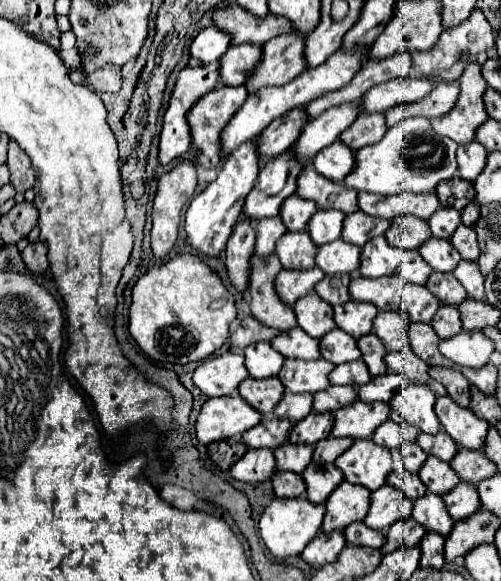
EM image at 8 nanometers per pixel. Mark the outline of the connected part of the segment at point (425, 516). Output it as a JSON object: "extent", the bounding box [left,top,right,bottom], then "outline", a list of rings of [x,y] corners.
{"extent":[412,491,454,537],"outline":[[[430,491],[422,499],[414,501],[412,519],[416,523],[420,523],[426,531],[434,531],[442,537],[446,537],[454,525],[450,515],[446,515],[446,507],[442,503],[442,497],[438,497]]]}

